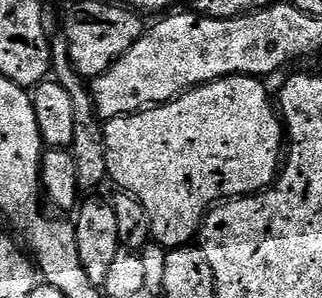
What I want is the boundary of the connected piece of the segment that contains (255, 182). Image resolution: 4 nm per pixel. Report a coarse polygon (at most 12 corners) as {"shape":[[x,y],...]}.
{"shape":[[255,75],[104,123],[108,179],[165,249],[286,151]]}

